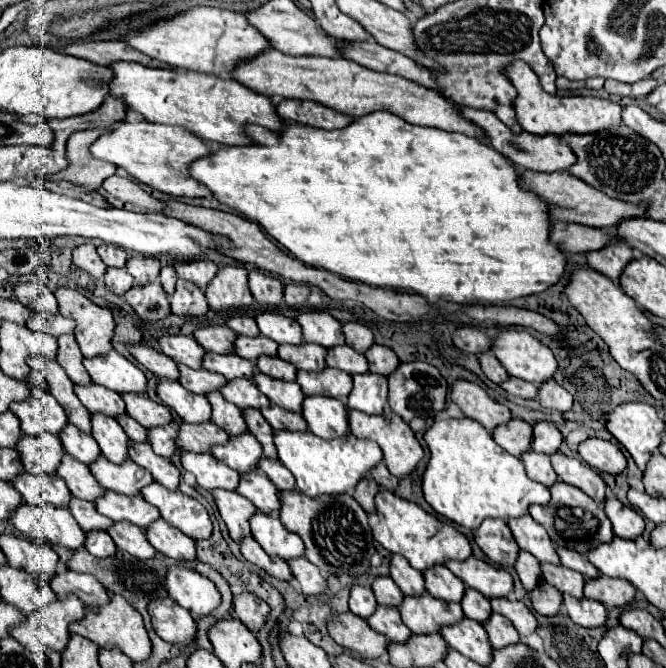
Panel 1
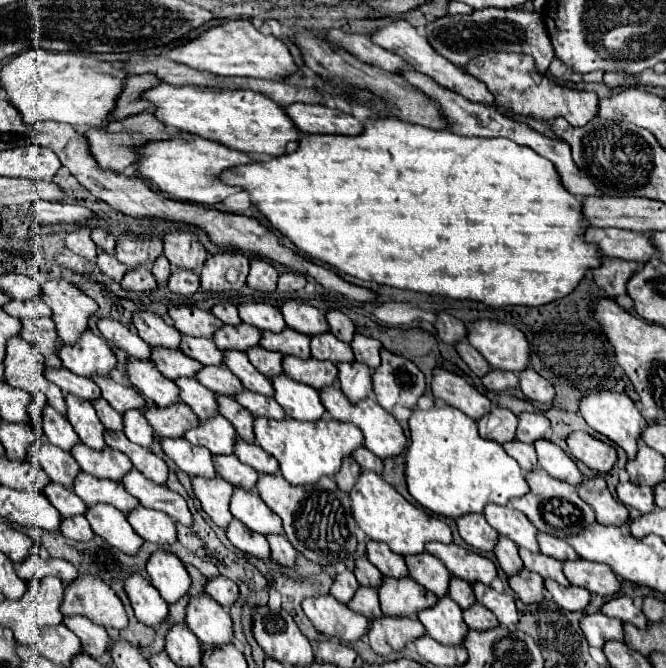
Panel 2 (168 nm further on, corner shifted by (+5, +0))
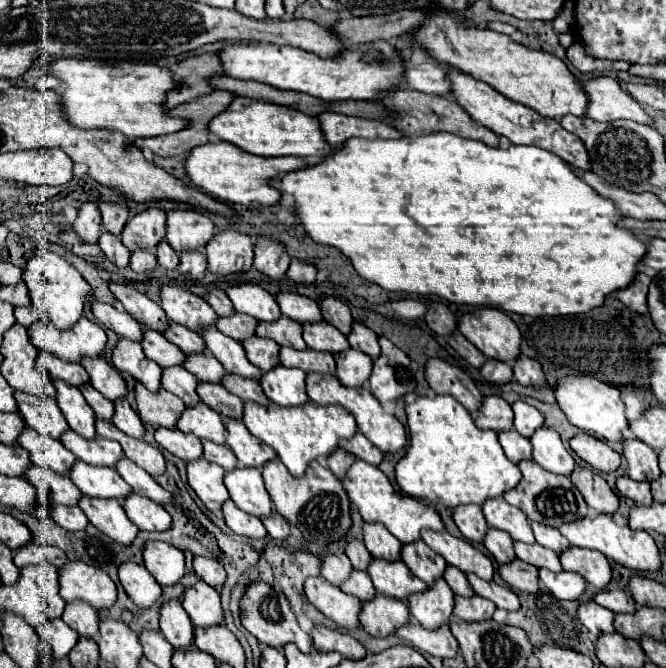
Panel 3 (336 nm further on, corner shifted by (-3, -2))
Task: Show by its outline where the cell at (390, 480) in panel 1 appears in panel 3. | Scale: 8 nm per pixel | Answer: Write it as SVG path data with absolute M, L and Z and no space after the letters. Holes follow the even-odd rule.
M355 433L351 439L347 441L341 441L341 447L349 453L353 453L355 457L371 463L371 465L379 465L381 459L383 459L383 453L361 433Z

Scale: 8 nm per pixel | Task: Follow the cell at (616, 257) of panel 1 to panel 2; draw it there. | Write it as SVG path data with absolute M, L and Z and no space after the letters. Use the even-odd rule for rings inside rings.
M601 257L601 265L591 269L591 275L595 283L607 291L609 297L617 297L625 293L625 283L637 271L637 267L639 267L637 261Z

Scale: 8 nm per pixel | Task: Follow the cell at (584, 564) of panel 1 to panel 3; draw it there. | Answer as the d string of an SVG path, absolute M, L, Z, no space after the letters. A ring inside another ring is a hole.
M531 521L531 529L535 535L535 541L543 547L553 549L555 553L561 553L565 547L569 547L569 541L559 533L559 529L553 529L553 527L537 523L537 521Z

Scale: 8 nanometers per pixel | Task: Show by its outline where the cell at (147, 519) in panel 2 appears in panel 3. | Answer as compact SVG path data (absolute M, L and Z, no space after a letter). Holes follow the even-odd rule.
M131 493L123 501L127 517L143 531L165 531L171 527L171 515L151 499Z

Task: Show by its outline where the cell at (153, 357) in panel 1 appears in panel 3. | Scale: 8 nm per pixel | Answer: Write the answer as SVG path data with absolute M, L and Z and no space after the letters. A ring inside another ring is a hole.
M91 303L91 311L99 323L103 323L107 329L115 331L119 337L131 339L131 341L141 341L141 325L133 315L129 315L121 307L113 307L109 303Z

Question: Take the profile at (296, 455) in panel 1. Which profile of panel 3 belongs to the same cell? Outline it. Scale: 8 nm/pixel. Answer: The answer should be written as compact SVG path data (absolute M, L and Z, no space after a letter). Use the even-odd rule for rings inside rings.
M247 401L243 405L241 421L245 423L251 435L259 437L263 443L275 449L277 457L285 463L285 467L295 477L301 477L305 473L305 467L311 461L327 457L337 449L337 443L341 439L351 439L353 431L357 431L357 423L345 407L317 405L313 401L307 401L305 405L299 405L299 407L281 407L275 403L259 405L259 403Z

